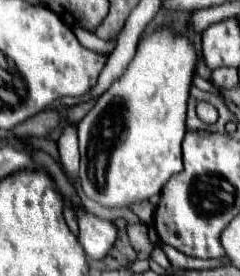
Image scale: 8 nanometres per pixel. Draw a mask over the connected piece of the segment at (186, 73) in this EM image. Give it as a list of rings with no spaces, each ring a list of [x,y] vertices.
[[[160,26],[144,36],[124,74],[96,100],[92,110],[78,124],[80,138],[80,182],[88,198],[102,206],[130,206],[158,194],[166,180],[178,174],[182,166],[182,138],[186,134],[186,102],[196,72],[194,44],[174,32],[170,26]]]

